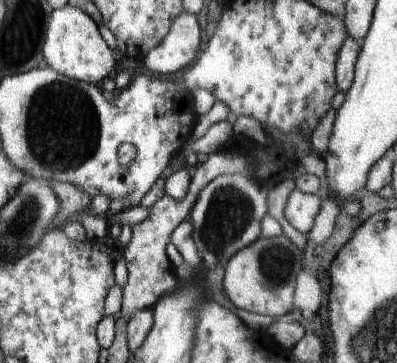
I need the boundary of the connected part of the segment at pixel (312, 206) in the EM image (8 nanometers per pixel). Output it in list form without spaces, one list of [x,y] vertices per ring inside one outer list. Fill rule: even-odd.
[[[294,189],[287,199],[285,216],[298,232],[307,235],[312,230],[320,205],[316,195]]]

